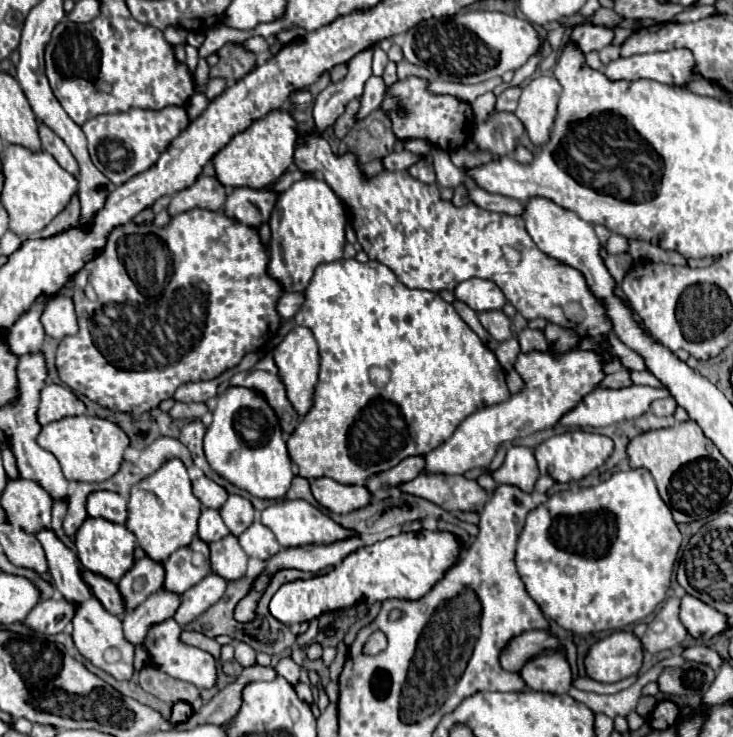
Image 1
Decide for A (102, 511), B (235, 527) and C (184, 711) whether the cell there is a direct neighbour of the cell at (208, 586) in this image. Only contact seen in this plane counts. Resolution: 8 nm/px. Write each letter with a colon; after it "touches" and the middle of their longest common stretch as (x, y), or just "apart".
A: apart
B: apart
C: apart

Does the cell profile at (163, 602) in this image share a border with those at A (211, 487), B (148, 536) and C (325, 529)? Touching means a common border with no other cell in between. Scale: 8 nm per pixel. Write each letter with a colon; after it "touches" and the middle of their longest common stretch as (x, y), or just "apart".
A: apart
B: apart
C: apart

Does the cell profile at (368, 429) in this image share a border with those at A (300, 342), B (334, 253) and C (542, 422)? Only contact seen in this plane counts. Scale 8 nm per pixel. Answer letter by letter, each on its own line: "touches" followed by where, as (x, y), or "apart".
A: touches (319, 364)
B: touches (316, 268)
C: touches (463, 420)

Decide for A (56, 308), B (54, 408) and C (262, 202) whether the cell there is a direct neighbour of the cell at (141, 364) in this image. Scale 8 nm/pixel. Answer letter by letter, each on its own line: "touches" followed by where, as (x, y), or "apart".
A: touches (77, 319)
B: touches (68, 388)
C: touches (239, 221)

